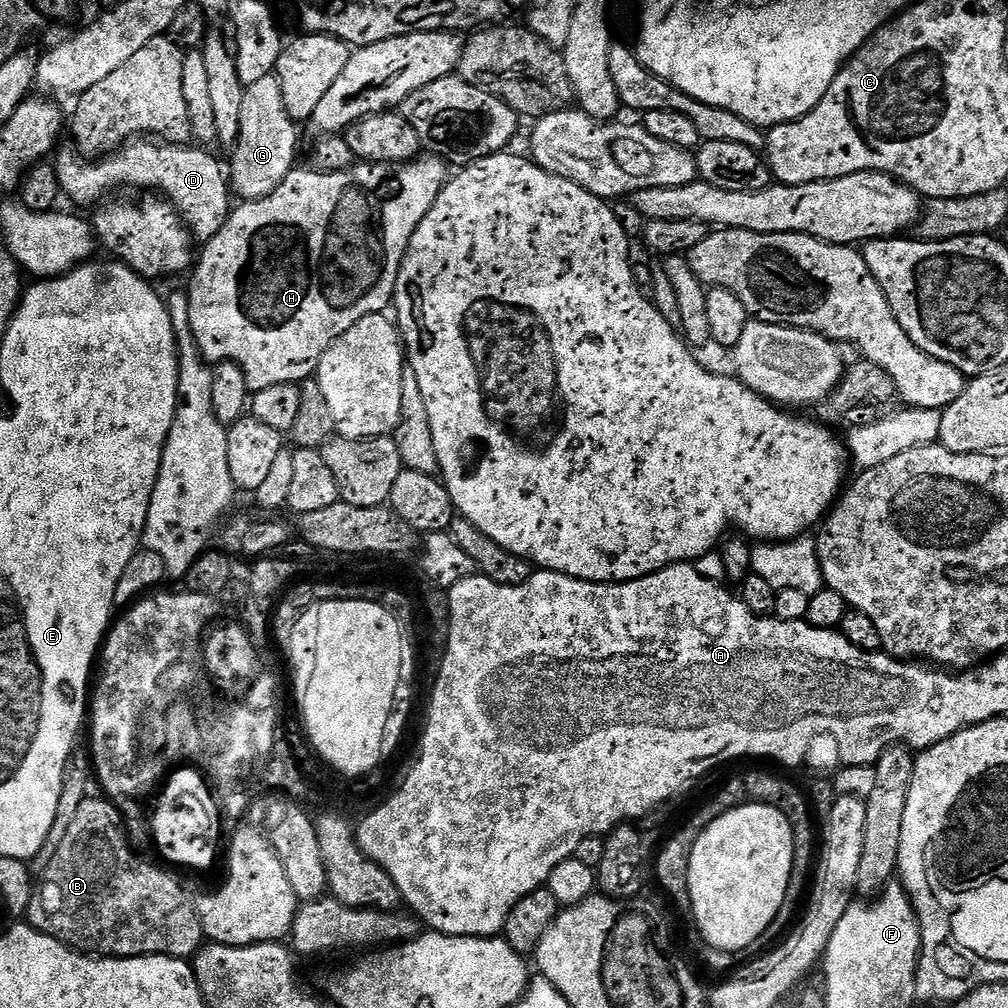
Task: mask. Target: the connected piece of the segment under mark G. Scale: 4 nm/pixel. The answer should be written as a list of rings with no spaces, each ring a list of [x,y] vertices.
[[[275,75],[258,76],[244,89],[240,111],[240,138],[234,145],[236,153],[230,164],[230,188],[245,201],[269,196],[293,171],[296,160],[297,121],[288,114],[283,90]]]

